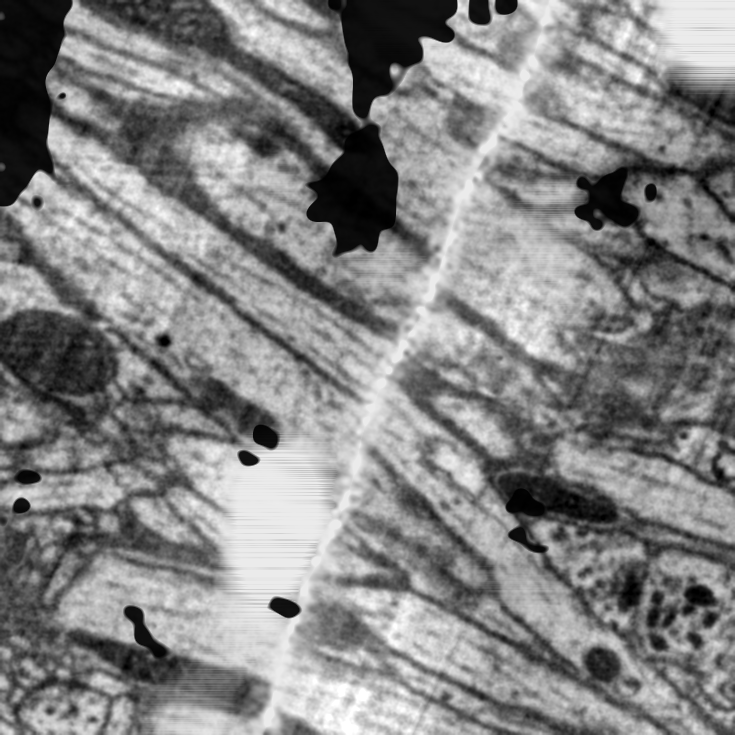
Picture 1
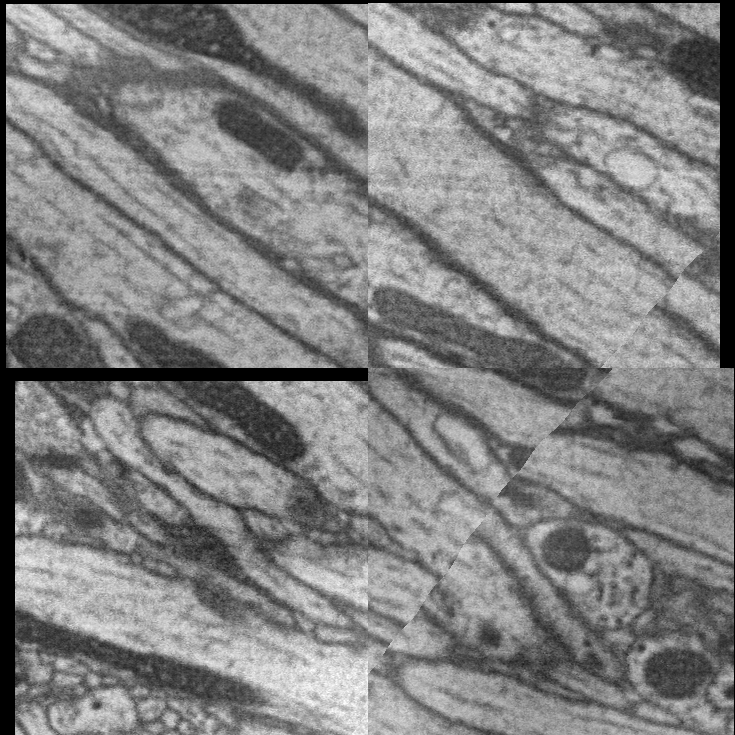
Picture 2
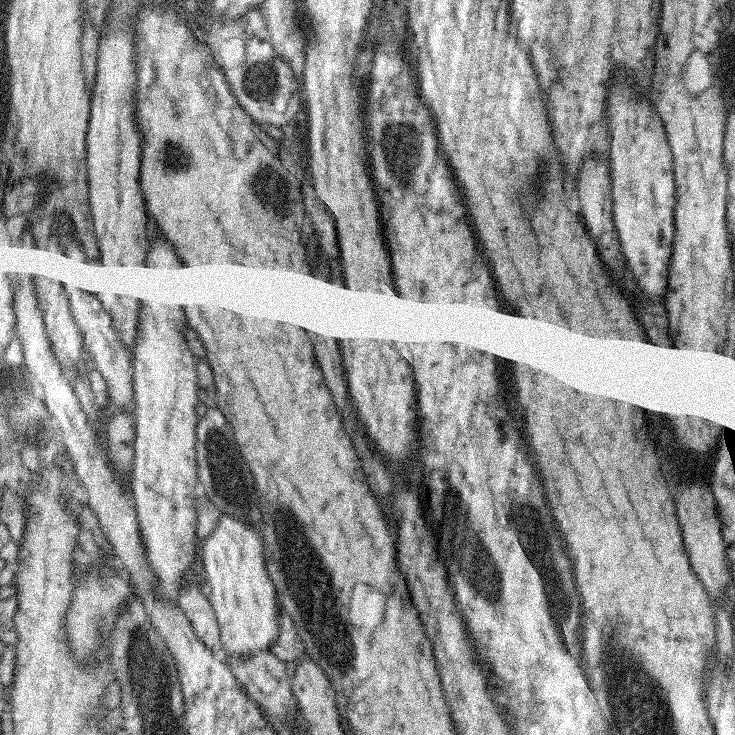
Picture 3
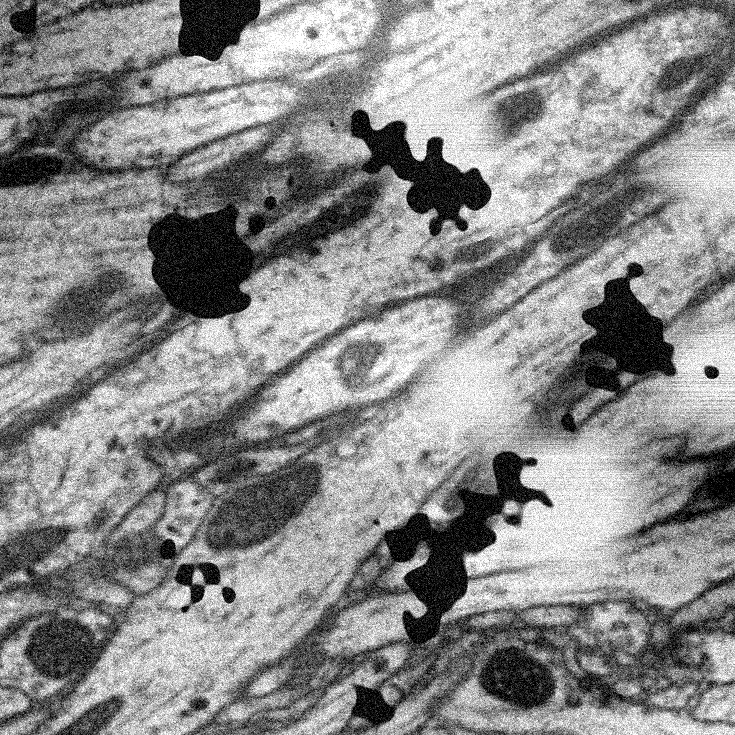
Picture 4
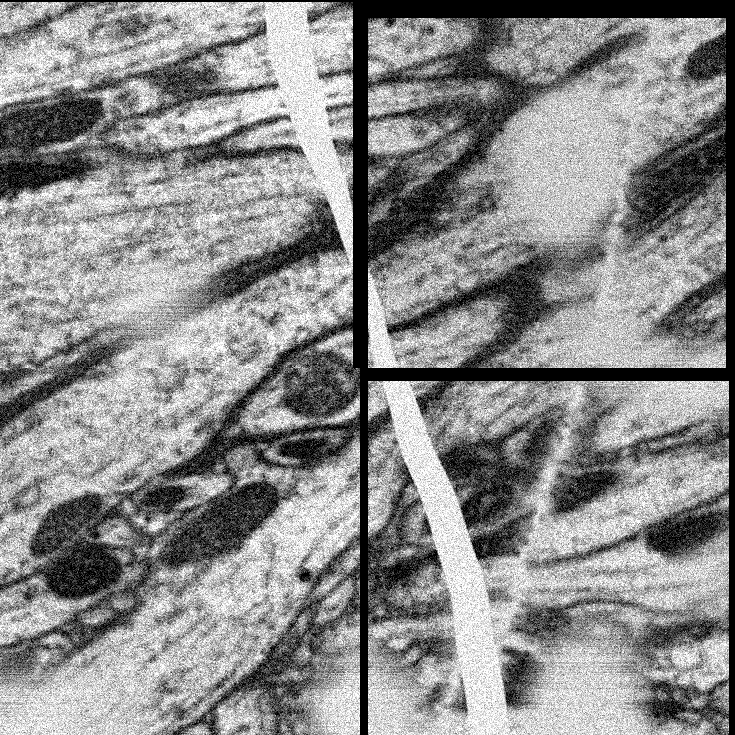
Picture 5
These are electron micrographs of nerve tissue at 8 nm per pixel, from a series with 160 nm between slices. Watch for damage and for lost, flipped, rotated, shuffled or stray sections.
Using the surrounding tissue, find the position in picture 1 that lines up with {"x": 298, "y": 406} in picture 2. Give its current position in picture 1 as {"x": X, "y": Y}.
{"x": 278, "y": 394}

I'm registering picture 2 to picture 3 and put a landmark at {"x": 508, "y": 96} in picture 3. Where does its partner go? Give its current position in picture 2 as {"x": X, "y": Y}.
{"x": 633, "y": 284}

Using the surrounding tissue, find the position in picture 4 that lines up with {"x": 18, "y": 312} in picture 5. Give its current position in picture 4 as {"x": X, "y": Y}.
{"x": 41, "y": 301}

